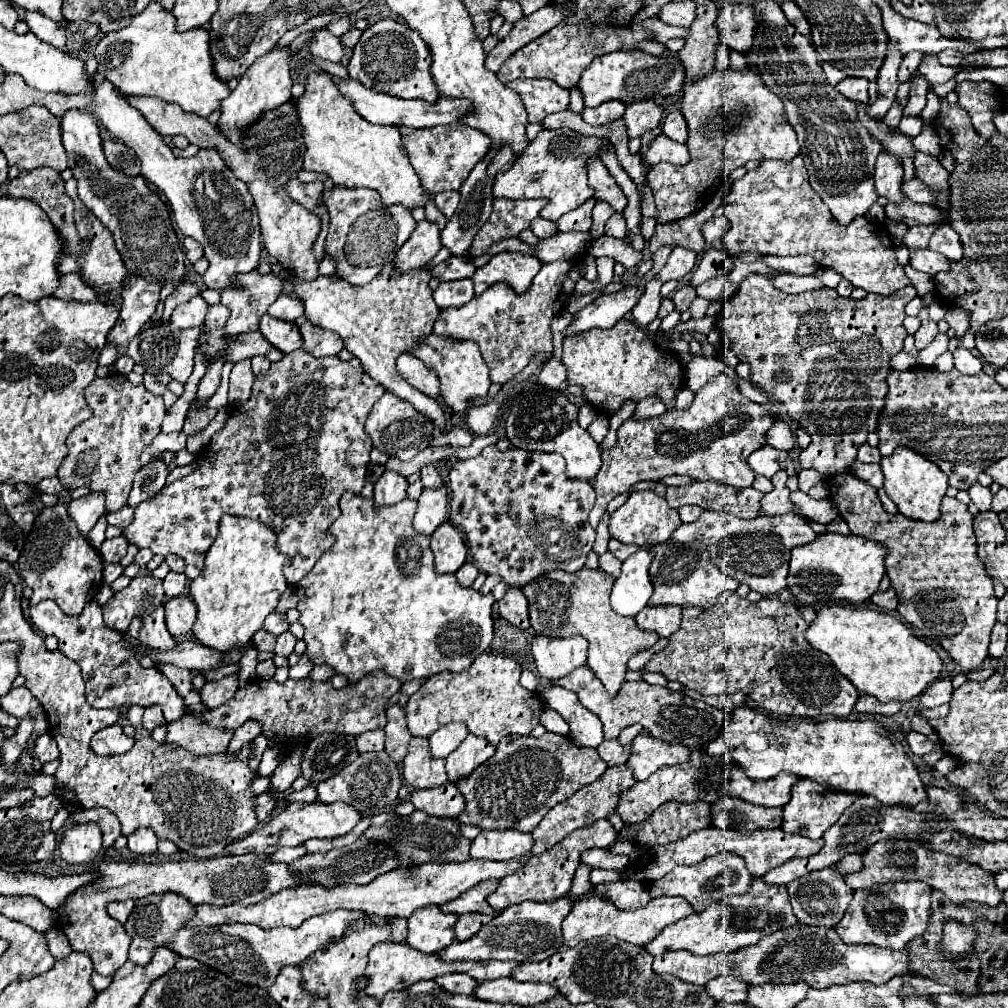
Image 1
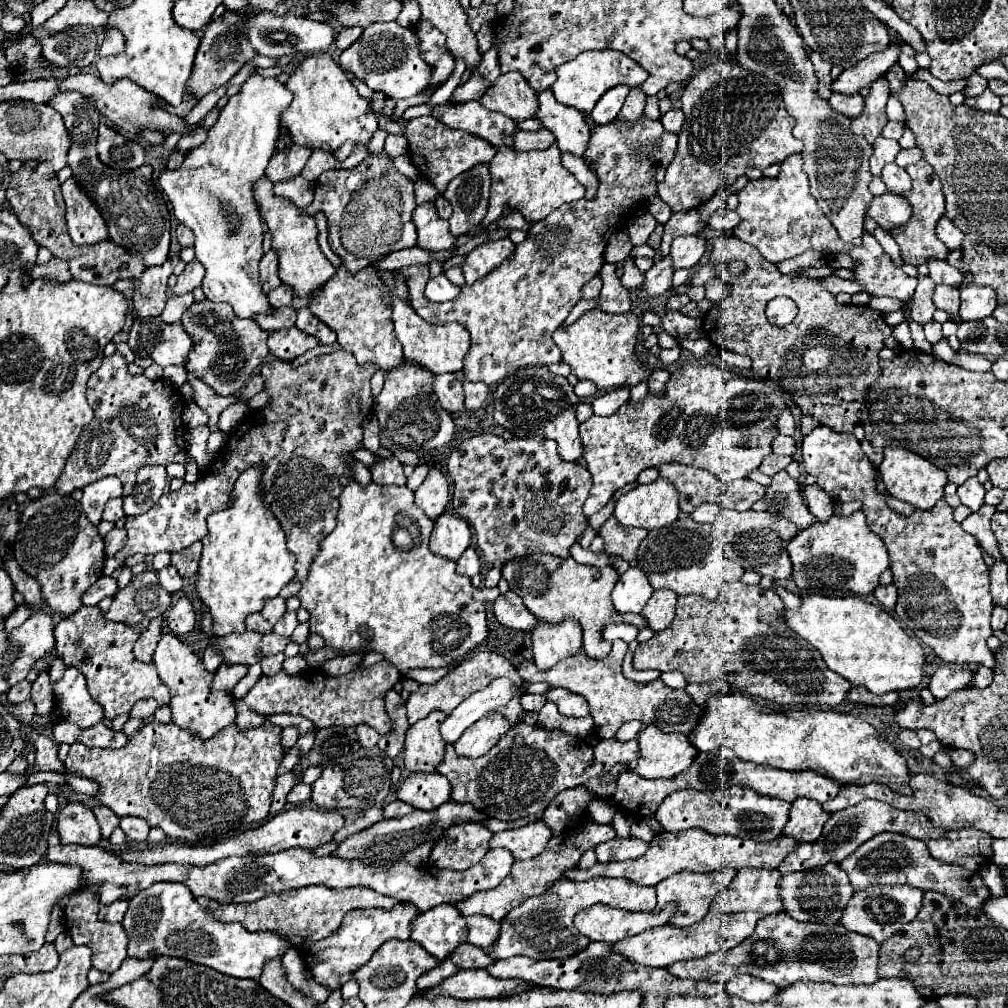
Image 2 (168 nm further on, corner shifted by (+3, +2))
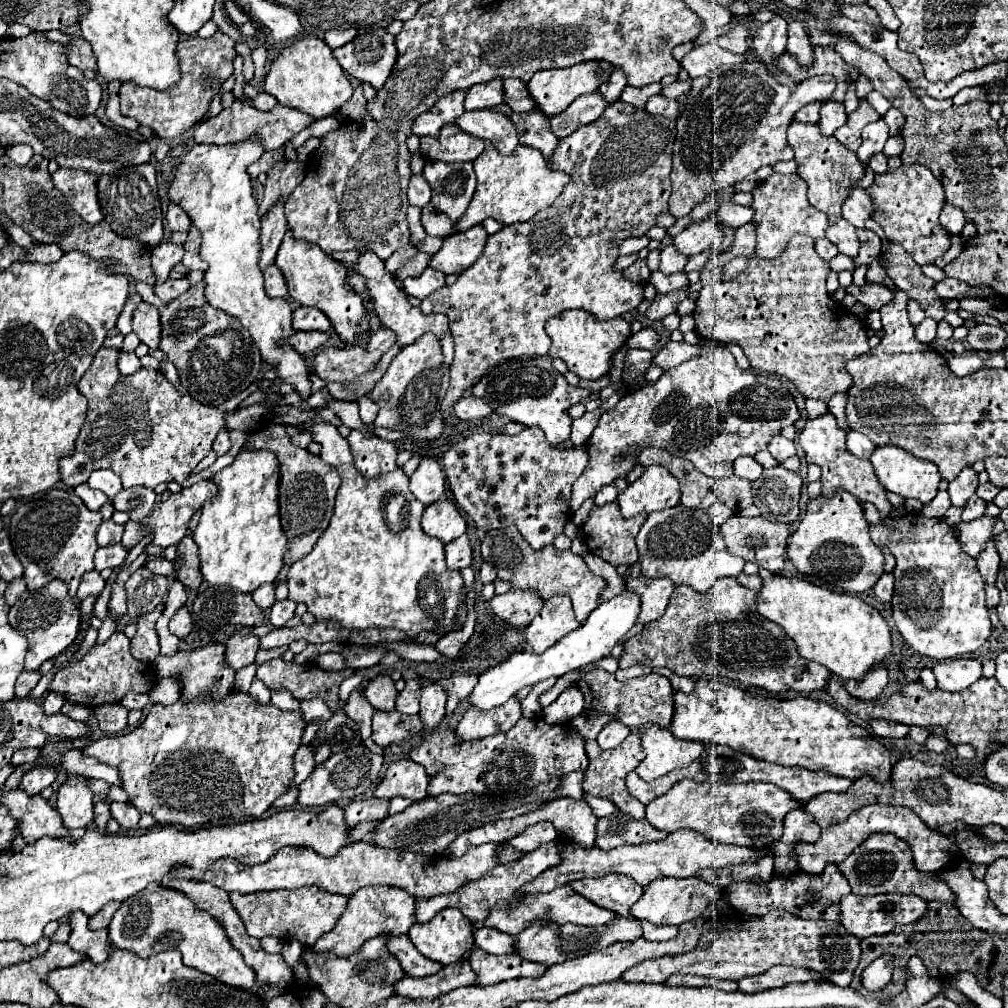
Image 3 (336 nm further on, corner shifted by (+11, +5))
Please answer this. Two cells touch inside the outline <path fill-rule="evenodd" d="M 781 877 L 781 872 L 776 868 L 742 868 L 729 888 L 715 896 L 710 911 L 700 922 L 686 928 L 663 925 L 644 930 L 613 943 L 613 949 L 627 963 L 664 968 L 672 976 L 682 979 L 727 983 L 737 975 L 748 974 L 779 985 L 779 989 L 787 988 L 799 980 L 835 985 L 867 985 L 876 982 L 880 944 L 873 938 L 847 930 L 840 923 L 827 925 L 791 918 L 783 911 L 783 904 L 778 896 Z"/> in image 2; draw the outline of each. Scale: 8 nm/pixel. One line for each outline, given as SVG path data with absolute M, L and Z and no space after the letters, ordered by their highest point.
M742 868L729 888L715 896L710 911L700 922L686 928L663 925L644 930L613 943L613 949L627 963L664 969L678 961L694 960L707 954L731 950L753 934L759 920L783 911L783 904L778 896L781 877L781 872L776 868Z
M781 911L759 920L753 934L735 948L707 954L703 958L678 961L666 969L677 978L720 983L748 974L779 985L779 989L799 980L867 985L878 980L879 948L880 944L873 938L851 932L840 923L802 922Z

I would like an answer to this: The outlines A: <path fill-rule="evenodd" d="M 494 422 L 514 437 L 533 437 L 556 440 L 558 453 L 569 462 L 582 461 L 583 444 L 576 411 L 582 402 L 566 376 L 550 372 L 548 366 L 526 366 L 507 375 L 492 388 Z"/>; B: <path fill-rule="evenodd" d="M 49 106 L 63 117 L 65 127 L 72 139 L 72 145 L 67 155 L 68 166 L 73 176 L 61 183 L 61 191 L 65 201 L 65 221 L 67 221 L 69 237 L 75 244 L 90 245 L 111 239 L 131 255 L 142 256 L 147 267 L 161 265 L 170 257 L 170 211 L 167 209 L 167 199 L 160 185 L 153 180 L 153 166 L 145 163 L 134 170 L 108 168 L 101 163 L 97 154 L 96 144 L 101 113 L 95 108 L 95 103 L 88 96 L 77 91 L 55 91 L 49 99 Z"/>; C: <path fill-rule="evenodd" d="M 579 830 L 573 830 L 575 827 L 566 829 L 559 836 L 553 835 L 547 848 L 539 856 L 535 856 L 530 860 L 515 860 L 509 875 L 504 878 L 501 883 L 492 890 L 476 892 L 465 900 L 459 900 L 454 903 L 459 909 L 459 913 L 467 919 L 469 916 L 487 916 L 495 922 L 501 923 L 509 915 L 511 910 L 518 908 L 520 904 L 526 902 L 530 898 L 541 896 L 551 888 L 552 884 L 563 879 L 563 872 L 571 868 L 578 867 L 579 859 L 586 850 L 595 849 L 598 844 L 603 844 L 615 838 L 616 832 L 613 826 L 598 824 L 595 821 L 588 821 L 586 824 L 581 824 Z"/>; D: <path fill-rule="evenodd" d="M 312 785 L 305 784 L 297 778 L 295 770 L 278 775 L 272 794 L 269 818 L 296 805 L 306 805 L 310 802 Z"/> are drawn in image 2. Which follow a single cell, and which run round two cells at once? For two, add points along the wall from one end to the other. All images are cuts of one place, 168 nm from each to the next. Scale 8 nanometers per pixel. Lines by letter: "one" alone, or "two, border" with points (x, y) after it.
A: one
B: two, border (72, 176), (96, 206), (105, 222), (109, 238)
C: one
D: two, border (300, 781), (286, 795), (285, 802), (287, 806)

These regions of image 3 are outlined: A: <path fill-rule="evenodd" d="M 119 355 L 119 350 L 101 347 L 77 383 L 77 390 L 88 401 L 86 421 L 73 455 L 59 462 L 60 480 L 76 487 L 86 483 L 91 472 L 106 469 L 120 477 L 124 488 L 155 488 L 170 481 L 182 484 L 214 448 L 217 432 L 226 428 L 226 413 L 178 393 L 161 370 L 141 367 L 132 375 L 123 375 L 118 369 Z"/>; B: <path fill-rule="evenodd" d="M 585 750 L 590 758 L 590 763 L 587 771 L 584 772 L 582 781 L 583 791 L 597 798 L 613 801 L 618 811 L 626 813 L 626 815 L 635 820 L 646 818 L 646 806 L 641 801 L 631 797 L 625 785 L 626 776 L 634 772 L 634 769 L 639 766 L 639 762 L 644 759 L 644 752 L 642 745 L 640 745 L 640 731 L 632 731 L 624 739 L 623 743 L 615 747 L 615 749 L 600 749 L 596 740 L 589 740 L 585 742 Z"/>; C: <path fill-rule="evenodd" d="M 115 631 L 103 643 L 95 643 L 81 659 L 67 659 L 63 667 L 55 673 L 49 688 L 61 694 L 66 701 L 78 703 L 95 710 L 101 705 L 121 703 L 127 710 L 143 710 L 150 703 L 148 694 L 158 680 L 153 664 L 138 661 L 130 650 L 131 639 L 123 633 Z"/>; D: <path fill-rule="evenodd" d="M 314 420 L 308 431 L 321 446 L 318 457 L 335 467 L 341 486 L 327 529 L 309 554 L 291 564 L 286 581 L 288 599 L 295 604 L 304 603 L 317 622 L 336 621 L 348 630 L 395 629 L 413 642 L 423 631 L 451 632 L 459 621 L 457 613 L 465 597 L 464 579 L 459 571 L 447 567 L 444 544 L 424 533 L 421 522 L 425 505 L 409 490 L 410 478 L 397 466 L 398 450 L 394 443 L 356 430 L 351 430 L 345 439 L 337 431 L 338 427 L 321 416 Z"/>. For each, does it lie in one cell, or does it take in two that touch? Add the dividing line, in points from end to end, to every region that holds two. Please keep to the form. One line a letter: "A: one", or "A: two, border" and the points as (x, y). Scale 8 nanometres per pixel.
A: one
B: one
C: two, border (147, 694), (130, 691), (120, 702)
D: two, border (345, 440), (348, 442), (354, 466), (365, 477), (375, 478), (397, 468)

